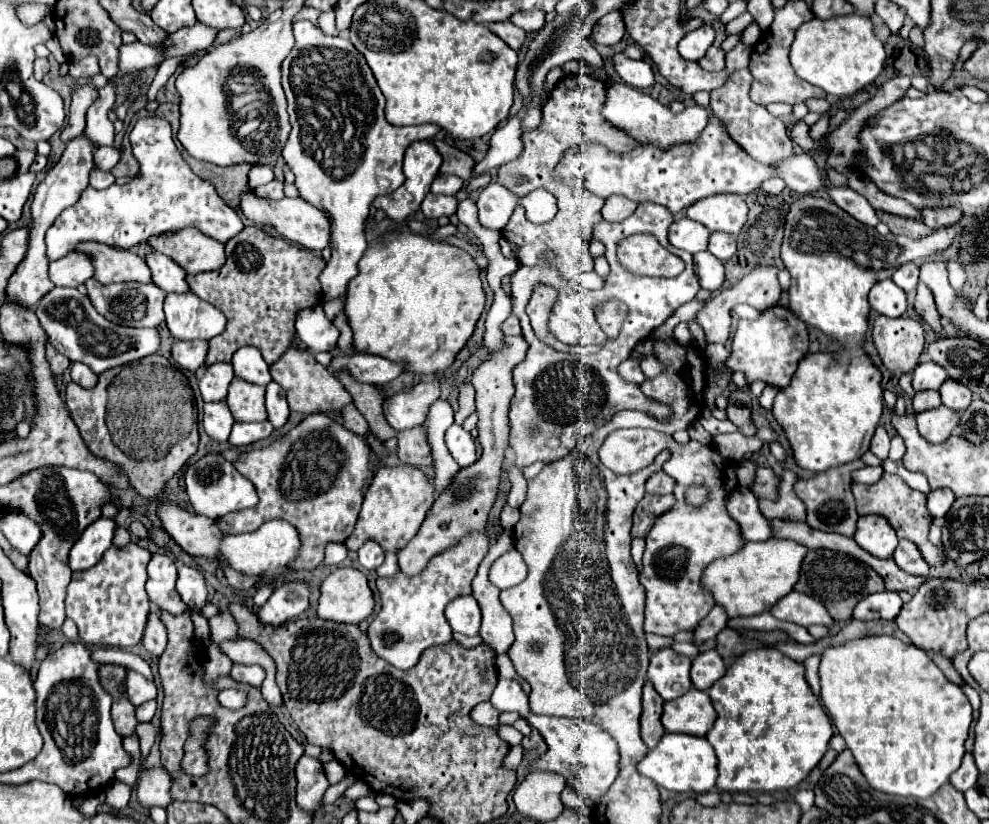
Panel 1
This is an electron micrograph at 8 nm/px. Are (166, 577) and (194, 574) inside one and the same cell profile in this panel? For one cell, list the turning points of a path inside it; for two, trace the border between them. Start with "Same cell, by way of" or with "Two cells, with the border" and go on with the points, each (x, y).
Two cells, with the border (177, 570), (175, 586), (182, 601), (189, 607), (189, 611)

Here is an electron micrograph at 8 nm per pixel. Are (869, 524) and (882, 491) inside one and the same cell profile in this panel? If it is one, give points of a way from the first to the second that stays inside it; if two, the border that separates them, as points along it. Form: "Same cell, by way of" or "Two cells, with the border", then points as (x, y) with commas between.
Two cells, with the border (859, 516), (876, 514), (885, 517), (888, 520), (888, 523), (892, 525), (893, 530), (899, 537), (899, 540)

